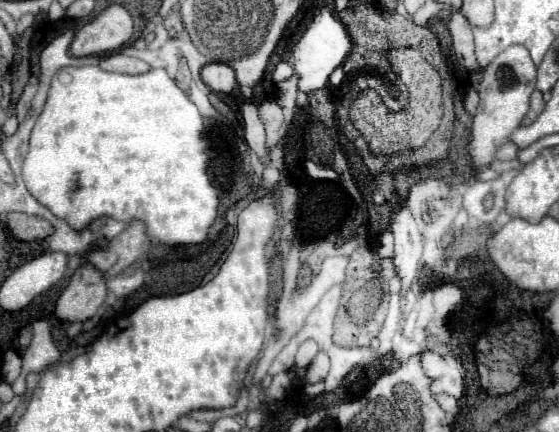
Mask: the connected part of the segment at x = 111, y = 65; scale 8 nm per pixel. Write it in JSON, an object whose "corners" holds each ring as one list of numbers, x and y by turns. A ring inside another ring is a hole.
{"corners":[[103,57,99,61,99,67,105,71,115,71,115,73,129,73,129,75,137,75,137,73,145,73,149,71,149,65,137,57]]}

